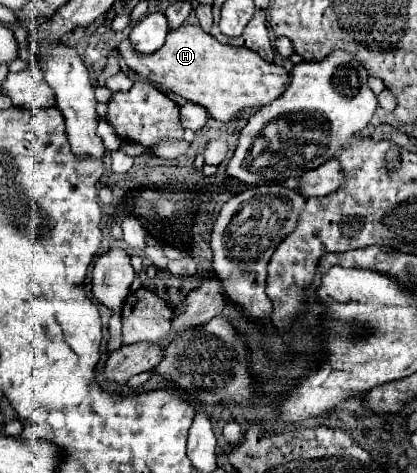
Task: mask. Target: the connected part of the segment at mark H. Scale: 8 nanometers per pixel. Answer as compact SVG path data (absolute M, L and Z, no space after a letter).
M182 25L170 31L166 43L156 53L142 55L134 51L128 39L118 45L118 53L142 79L202 105L218 121L230 121L230 117L242 109L268 105L282 95L288 85L288 71L284 67L266 63L256 51L246 47L222 45L210 33L202 31L200 25Z

